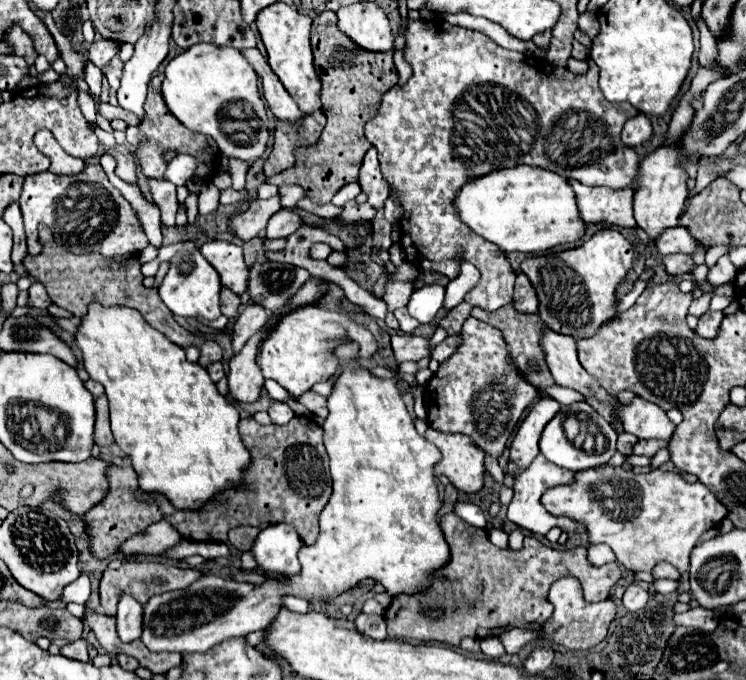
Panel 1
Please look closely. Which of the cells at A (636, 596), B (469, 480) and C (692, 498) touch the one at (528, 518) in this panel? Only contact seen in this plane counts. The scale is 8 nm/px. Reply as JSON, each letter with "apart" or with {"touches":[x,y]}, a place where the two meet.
{"A":"apart","B":"apart","C":{"touches":[553,486]}}

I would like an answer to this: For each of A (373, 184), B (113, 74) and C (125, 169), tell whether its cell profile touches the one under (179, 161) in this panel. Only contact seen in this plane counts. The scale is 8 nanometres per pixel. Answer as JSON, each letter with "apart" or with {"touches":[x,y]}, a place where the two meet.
{"A":"apart","B":"apart","C":"apart"}

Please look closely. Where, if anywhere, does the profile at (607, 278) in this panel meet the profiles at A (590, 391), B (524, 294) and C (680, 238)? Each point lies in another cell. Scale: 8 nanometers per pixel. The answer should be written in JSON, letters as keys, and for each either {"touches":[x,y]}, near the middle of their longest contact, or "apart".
{"A":{"touches":[559,332]},"B":{"touches":[533,287]},"C":"apart"}

